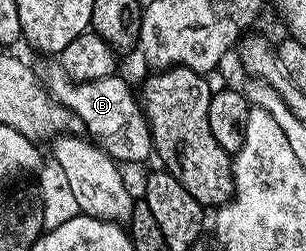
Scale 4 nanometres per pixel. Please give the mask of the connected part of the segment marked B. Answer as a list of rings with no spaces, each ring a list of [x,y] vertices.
[[[45,57],[41,59],[41,63],[37,63],[35,68],[35,75],[46,85],[47,91],[59,103],[65,105],[71,112],[73,112],[79,119],[80,124],[90,132],[87,132],[107,154],[120,164],[137,163],[145,160],[148,156],[151,157],[153,153],[153,139],[151,135],[151,128],[147,123],[146,116],[143,113],[142,104],[135,95],[128,83],[121,78],[121,75],[113,74],[108,78],[98,78],[97,81],[76,83],[73,81],[64,66],[59,63],[56,58]]]

